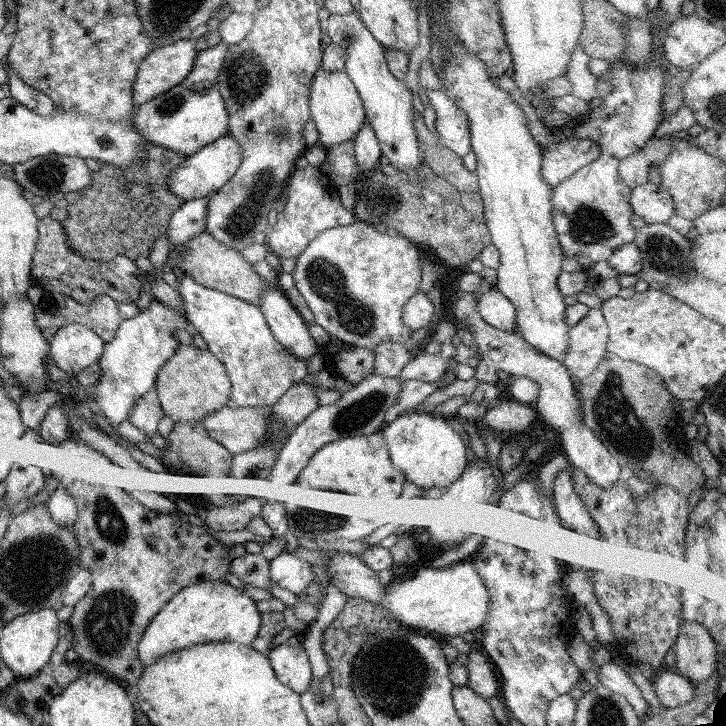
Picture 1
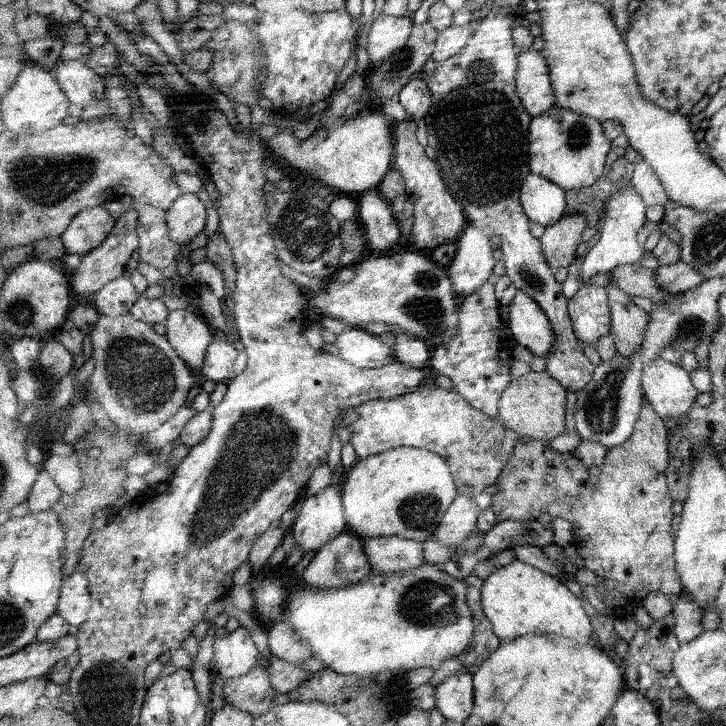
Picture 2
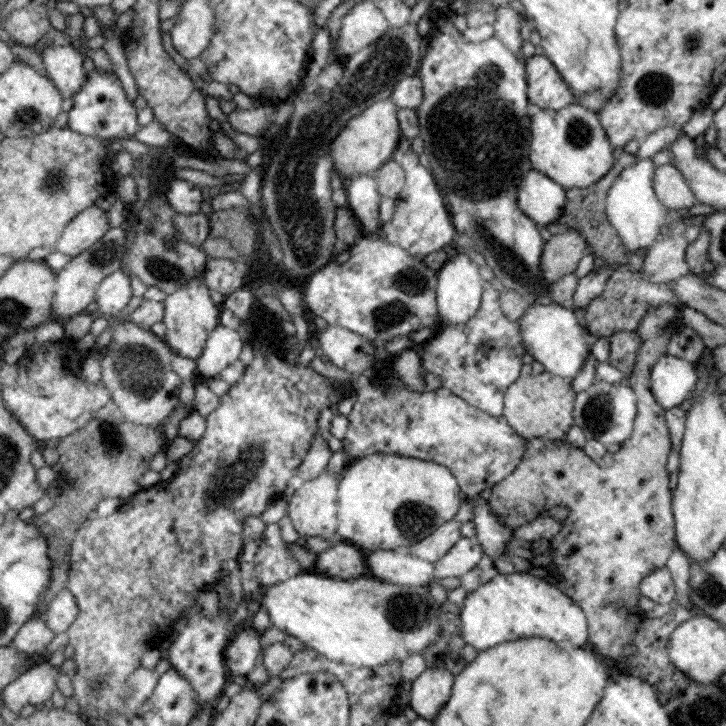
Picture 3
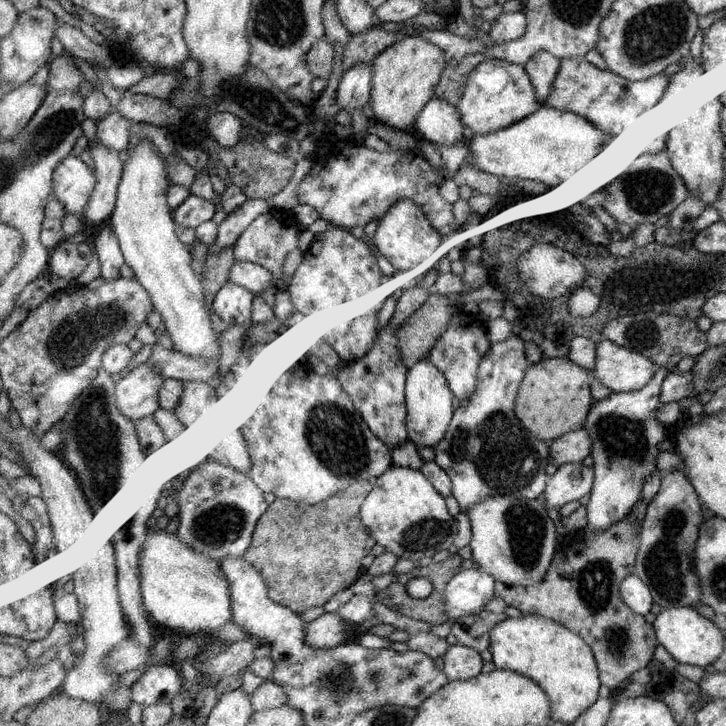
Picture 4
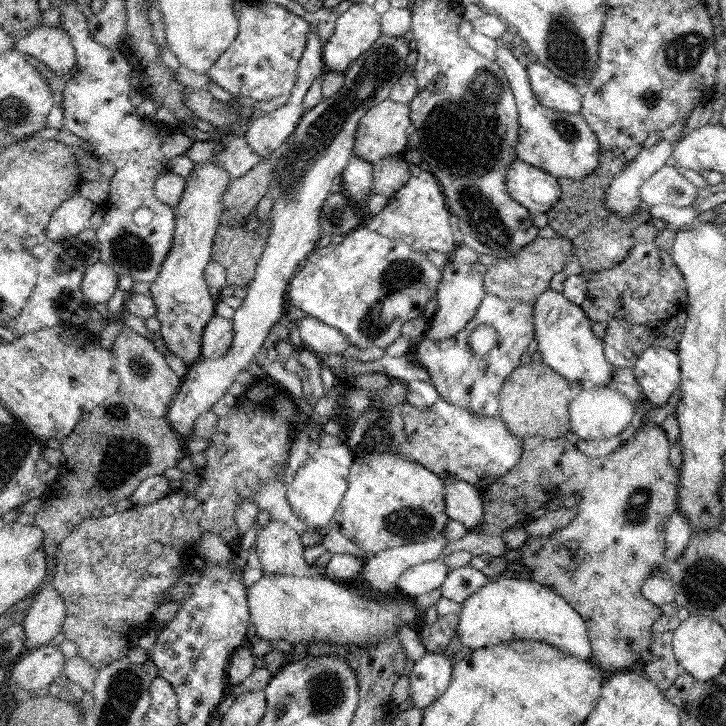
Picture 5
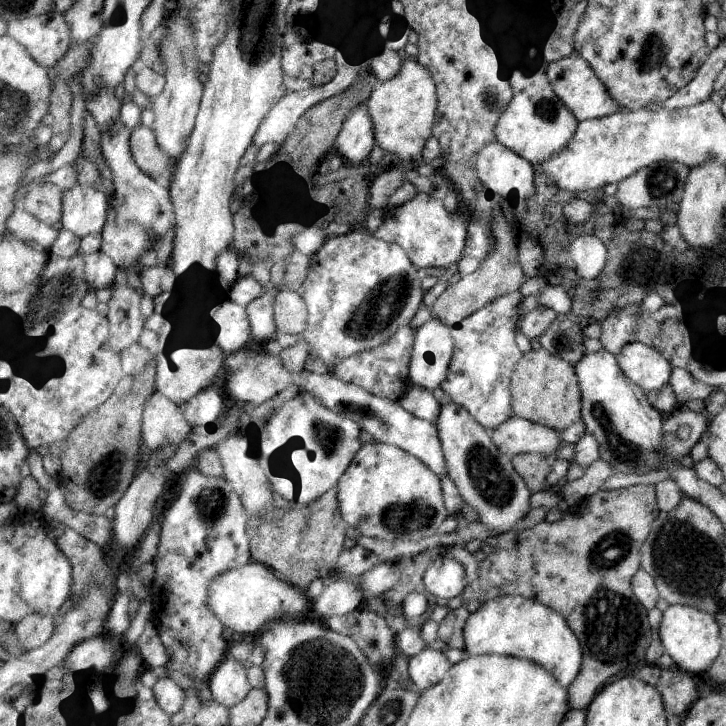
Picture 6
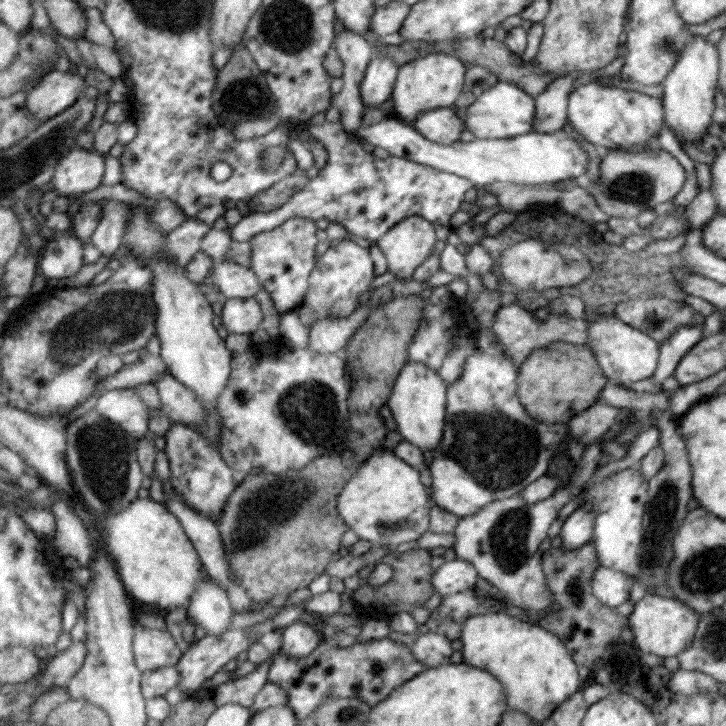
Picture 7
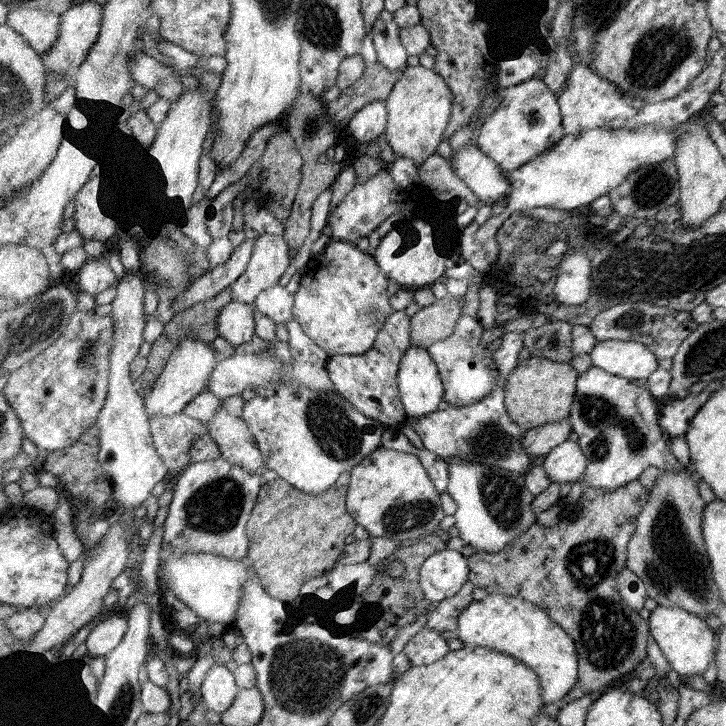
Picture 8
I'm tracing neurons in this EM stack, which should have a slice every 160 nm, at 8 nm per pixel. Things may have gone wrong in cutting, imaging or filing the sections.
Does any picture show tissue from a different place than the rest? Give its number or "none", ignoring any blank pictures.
none

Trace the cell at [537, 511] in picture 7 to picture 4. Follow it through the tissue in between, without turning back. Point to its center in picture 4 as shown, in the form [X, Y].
[514, 539]

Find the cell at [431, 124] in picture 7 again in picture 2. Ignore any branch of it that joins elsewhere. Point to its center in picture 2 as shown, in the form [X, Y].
[543, 202]

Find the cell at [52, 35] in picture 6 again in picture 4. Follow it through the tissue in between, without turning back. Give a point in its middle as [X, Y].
[3, 15]

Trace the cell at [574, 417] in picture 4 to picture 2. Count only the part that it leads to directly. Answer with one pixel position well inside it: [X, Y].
[533, 407]

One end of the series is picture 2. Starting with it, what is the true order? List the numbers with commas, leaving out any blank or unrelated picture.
2, 3, 5, 1, 6, 8, 4, 7

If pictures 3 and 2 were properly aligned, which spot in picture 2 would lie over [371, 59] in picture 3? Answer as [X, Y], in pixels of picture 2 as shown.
[380, 63]

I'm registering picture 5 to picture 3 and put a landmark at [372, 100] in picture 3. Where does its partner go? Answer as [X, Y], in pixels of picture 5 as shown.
[373, 107]

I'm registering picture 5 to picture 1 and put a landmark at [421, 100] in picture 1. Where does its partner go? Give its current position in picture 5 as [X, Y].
[301, 115]

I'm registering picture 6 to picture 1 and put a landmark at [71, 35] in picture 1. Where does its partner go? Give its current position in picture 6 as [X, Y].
[650, 40]

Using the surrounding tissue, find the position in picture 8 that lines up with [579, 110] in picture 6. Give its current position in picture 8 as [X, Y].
[580, 123]

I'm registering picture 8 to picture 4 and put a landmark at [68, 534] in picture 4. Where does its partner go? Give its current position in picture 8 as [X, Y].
[84, 535]

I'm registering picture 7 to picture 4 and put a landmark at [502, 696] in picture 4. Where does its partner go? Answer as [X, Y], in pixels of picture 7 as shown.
[474, 683]

